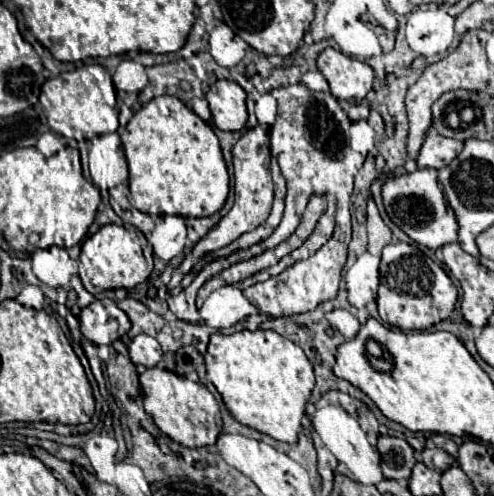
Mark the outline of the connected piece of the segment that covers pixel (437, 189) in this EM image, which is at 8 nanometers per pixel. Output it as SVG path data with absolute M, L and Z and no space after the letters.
M418 169L414 173L390 177L382 187L382 197L390 219L416 243L438 249L458 239L458 221L454 211L446 203L436 169Z

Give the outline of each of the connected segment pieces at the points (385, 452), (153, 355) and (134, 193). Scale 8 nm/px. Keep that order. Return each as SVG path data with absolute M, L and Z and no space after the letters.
M378 437L378 451L382 455L382 473L386 479L408 479L416 463L414 449L398 437Z
M138 335L132 339L128 345L130 359L134 365L144 365L144 367L156 367L162 361L162 349L158 341L150 335Z
M162 95L142 105L120 133L124 143L126 161L130 169L130 203L150 215L182 215L182 217L206 217L222 209L230 191L230 177L220 151L220 143L210 125L206 125L192 109L180 99Z

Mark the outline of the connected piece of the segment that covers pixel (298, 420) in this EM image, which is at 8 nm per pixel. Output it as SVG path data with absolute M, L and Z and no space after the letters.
M244 329L232 335L214 333L210 337L208 353L204 359L206 359L208 379L214 383L214 387L222 395L224 405L238 423L248 425L264 435L270 435L276 441L284 441L284 443L298 441L298 433L302 429L302 417L306 415L306 403L314 389L314 371L304 351L296 343L278 335L276 331L264 331L264 329L256 329L256 331Z

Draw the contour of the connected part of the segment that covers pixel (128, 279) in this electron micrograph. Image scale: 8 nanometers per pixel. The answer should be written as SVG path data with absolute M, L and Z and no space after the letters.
M104 225L81 245L78 275L88 293L98 295L106 289L134 289L144 283L153 271L153 251L144 234L134 227Z

